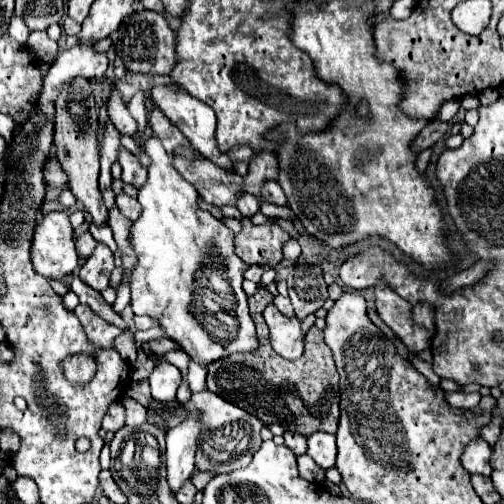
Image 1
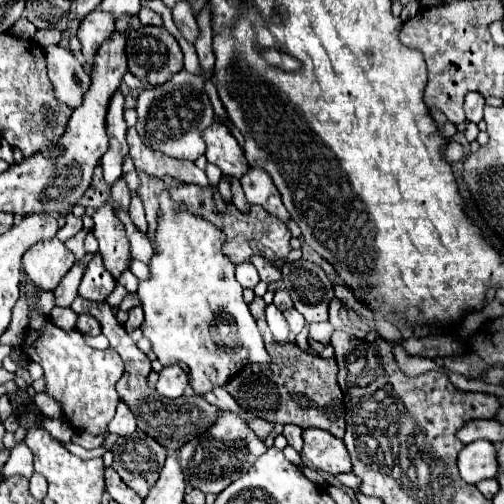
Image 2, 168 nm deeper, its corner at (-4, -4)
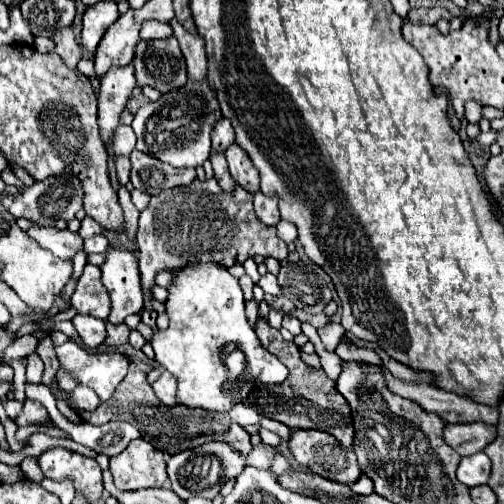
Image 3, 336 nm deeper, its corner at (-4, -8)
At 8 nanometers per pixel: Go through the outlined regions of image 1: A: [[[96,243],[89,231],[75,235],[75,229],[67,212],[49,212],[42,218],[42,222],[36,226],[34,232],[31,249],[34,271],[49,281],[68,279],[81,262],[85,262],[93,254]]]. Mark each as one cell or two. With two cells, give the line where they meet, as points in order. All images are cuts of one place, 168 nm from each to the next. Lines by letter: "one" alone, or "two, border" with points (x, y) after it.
A: two, border (76, 236), (74, 238), (74, 246), (80, 262)

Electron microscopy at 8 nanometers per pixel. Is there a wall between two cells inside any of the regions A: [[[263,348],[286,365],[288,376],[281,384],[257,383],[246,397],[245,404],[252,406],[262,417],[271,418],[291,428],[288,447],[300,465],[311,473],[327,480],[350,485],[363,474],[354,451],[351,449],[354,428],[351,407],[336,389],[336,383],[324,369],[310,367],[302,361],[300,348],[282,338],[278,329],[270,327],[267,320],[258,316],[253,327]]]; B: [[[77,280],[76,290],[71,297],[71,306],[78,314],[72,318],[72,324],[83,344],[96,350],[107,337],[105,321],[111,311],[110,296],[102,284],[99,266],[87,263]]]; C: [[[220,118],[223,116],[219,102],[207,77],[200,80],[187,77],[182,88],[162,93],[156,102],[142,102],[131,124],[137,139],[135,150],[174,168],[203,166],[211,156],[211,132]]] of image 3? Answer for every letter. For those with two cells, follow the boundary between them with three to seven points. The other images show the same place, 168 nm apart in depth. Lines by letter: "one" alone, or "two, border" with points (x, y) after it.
A: two, border (291, 430), (310, 428), (325, 431), (343, 445), (350, 447)
B: two, border (78, 313), (93, 315), (104, 321)
C: one

